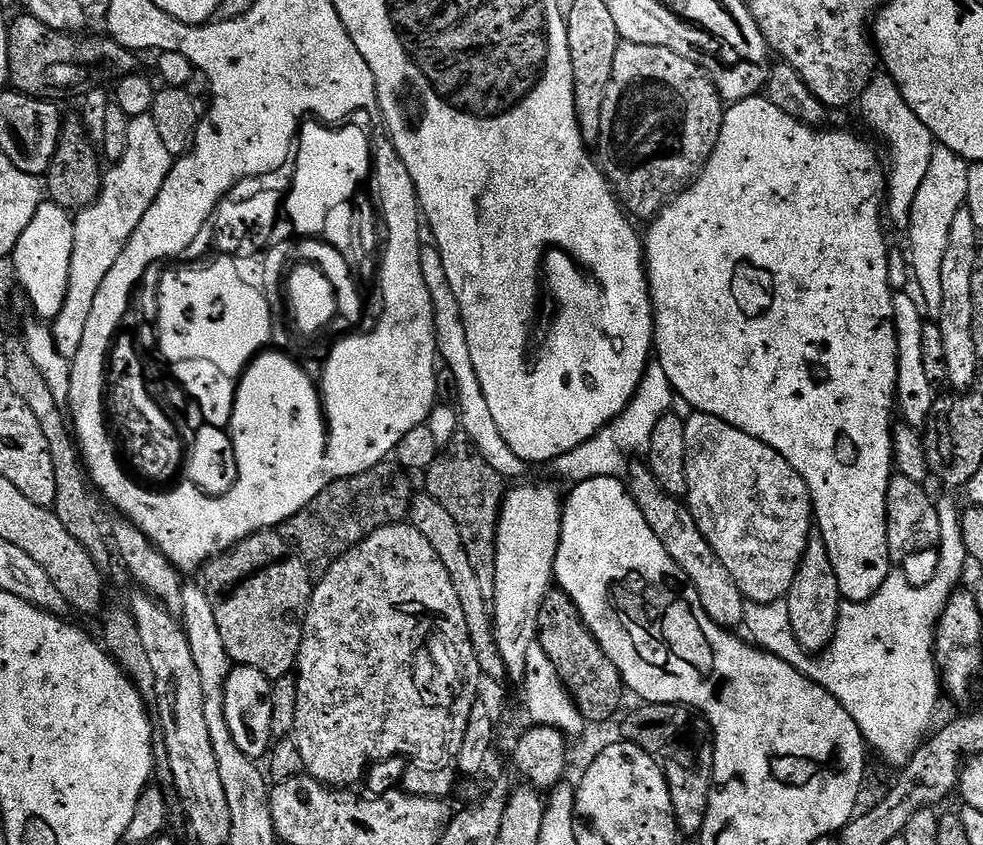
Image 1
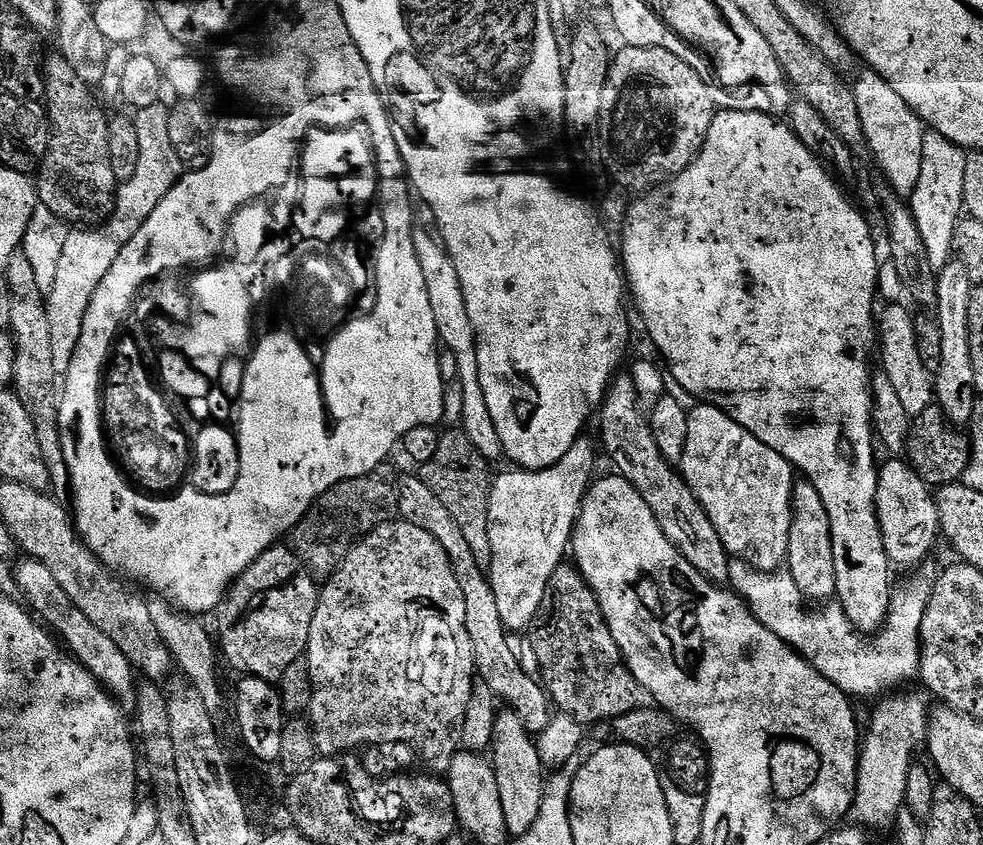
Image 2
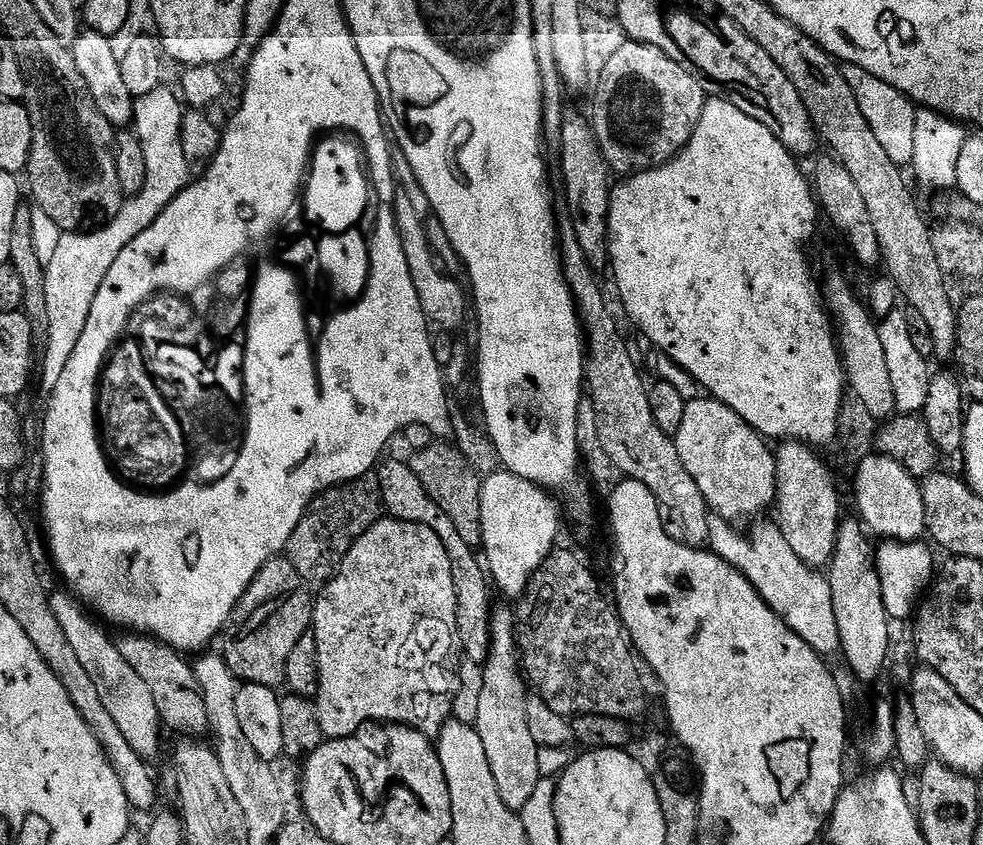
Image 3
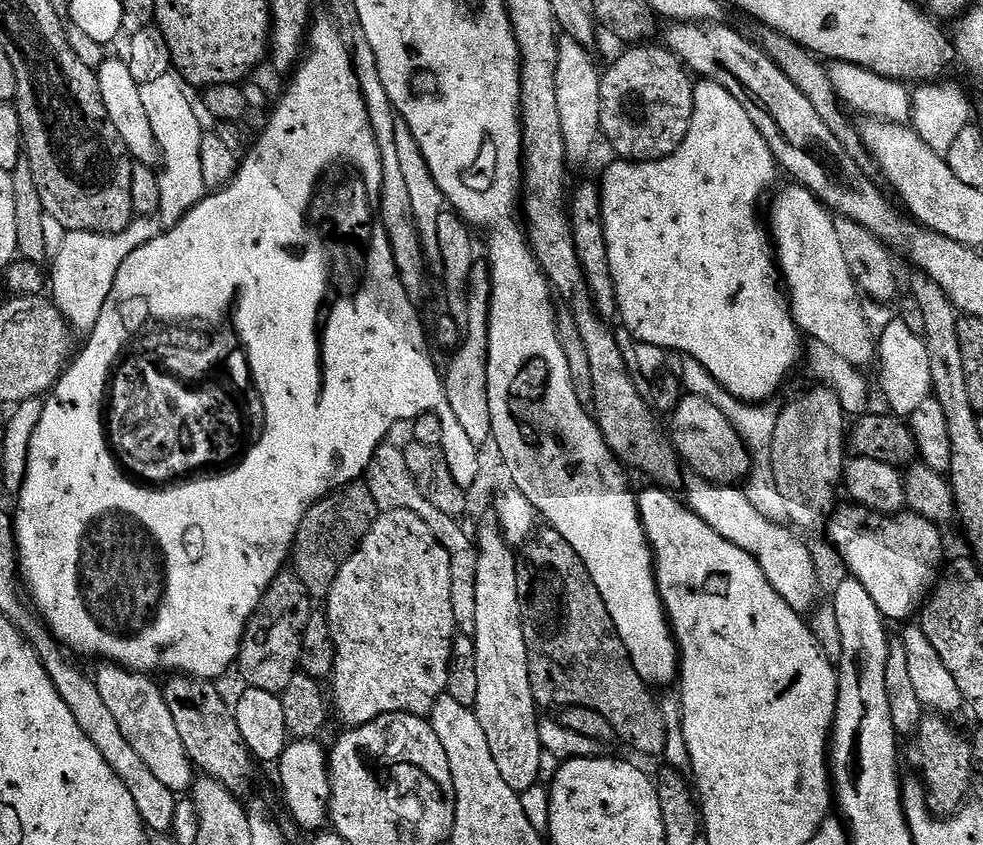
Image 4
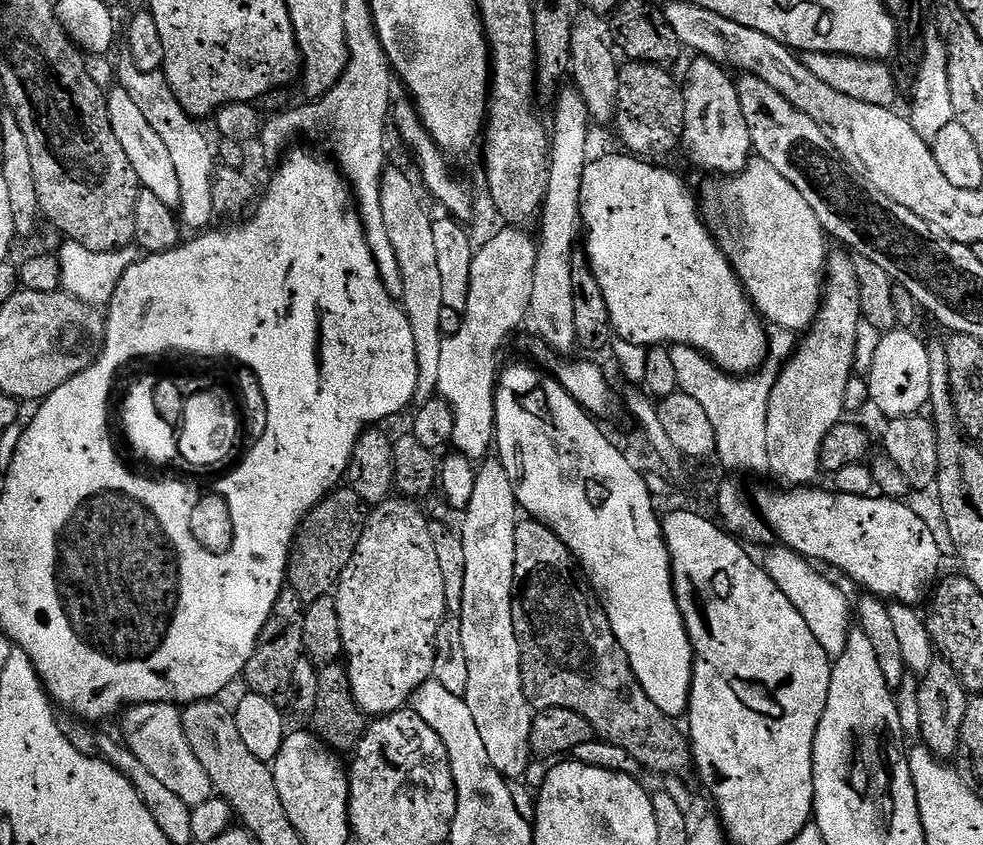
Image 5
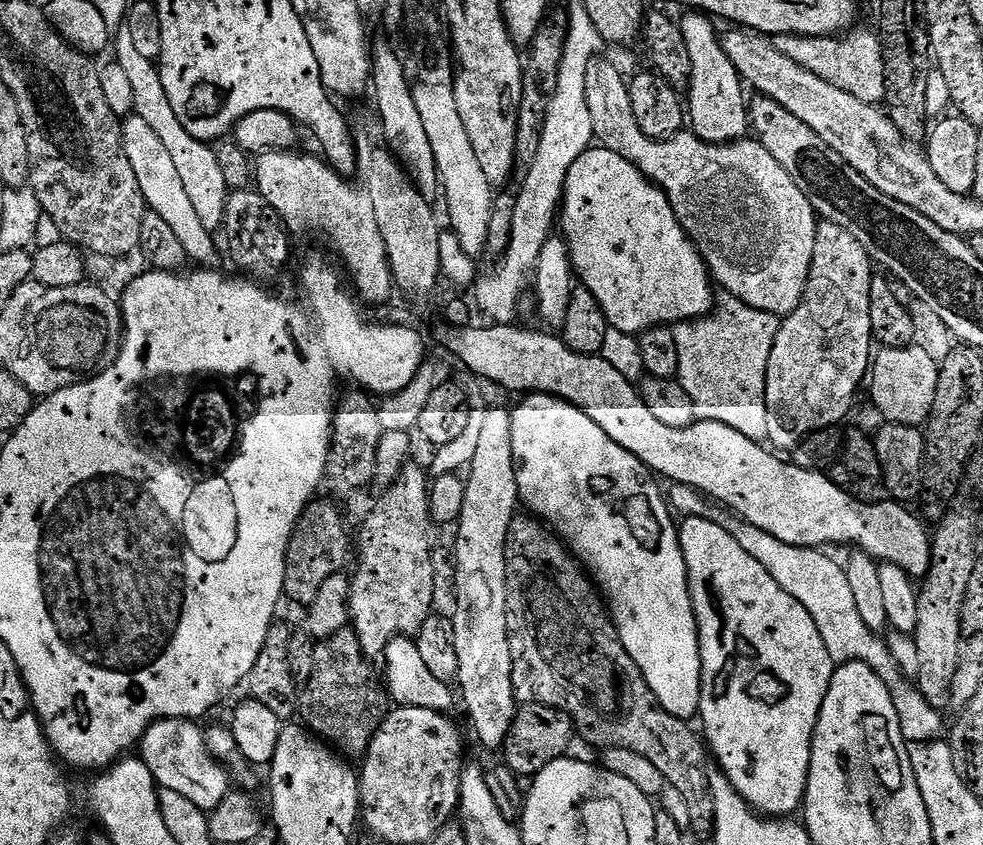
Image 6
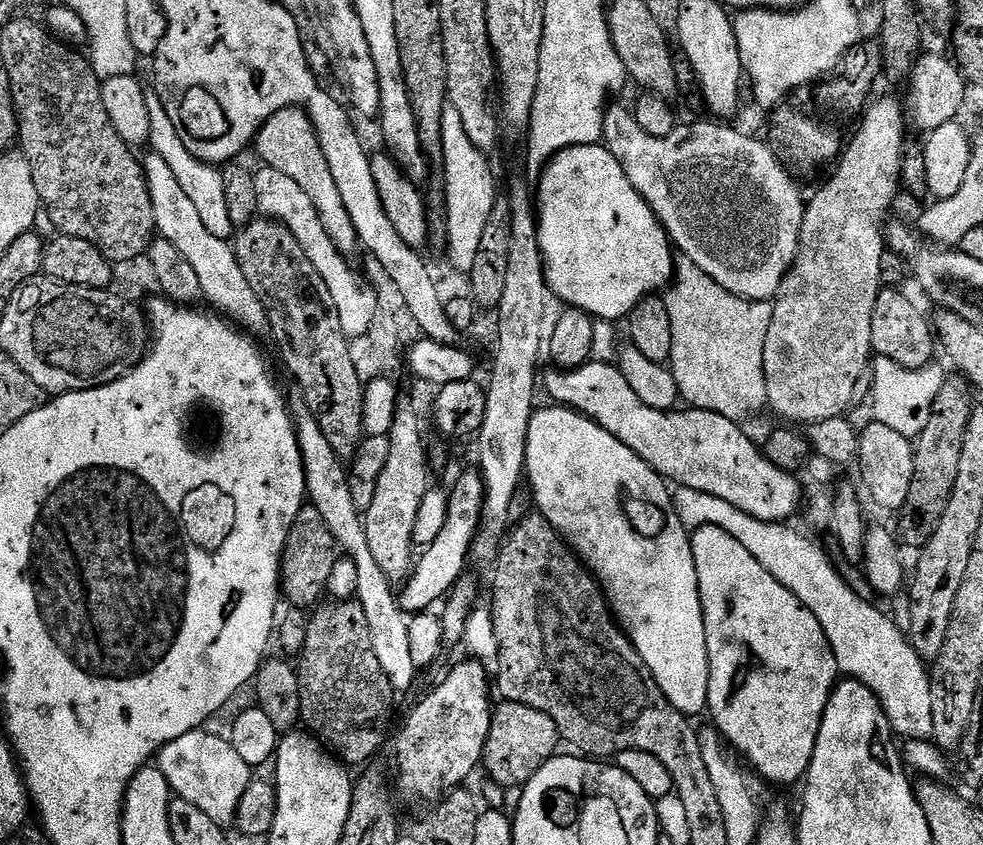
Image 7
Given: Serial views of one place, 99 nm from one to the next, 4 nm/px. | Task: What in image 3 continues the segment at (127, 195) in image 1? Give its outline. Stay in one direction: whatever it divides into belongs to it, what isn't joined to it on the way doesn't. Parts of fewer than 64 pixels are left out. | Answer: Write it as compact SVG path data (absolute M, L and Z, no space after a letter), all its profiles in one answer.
M161 86L158 90L150 90L150 94L145 96L135 97L134 114L132 121L134 123L134 131L137 138L142 142L142 155L146 157L146 182L142 186L142 190L138 193L129 195L124 201L122 210L118 210L116 217L103 226L97 227L95 230L81 230L79 232L63 233L58 242L54 258L50 258L50 262L45 267L45 288L46 288L46 309L47 317L49 318L46 336L48 336L48 345L44 348L44 365L39 365L38 380L40 376L40 392L41 397L47 398L52 395L54 386L58 386L58 382L62 379L62 373L66 370L66 362L70 362L70 354L74 354L74 350L78 346L78 338L82 338L82 330L86 330L86 318L90 318L90 306L94 306L94 298L98 298L98 286L102 286L102 281L106 279L106 273L110 271L110 266L114 266L114 261L118 259L118 254L122 254L122 250L126 250L126 246L130 246L130 242L134 238L138 238L138 234L142 234L142 230L146 230L158 217L162 214L162 210L166 210L166 206L170 206L170 202L174 198L178 198L178 194L183 188L187 188L190 183L190 175L188 176L188 168L190 169L190 161L186 158L186 154L182 154L182 142L180 141L180 131L182 130L182 118L186 111L185 105L182 103L181 97L175 91L172 92L168 86Z

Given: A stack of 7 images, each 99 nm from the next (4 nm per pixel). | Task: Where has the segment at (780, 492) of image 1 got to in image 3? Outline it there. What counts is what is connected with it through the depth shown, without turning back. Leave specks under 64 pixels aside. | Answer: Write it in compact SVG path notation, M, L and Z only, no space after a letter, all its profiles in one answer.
M689 399L686 414L682 414L682 427L674 437L678 458L715 515L729 522L760 516L776 503L776 452L730 406L703 399Z

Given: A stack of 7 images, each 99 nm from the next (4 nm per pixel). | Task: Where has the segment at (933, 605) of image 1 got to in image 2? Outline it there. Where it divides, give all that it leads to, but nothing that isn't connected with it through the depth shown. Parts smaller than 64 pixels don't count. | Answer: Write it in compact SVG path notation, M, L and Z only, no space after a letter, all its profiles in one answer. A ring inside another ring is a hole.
M733 559L728 565L728 584L731 591L735 592L749 610L766 626L766 630L774 630L782 642L786 642L801 656L804 656L812 663L814 670L822 674L838 690L842 690L849 698L860 700L872 700L907 680L915 681L920 675L920 627L922 618L926 613L929 585L926 584L904 584L895 589L892 594L892 601L888 607L888 616L884 624L875 634L865 634L852 627L850 618L846 618L846 610L838 602L828 602L823 605L821 612L807 612L806 601L803 594L794 586L794 578L786 570L775 572L757 572L756 569L748 567L742 560ZM904 692L884 699L873 712L862 738L855 797L848 815L855 825L872 829L895 823L897 811L905 805L906 783L914 763L912 756L919 746L921 749L927 743L931 706L927 695Z

